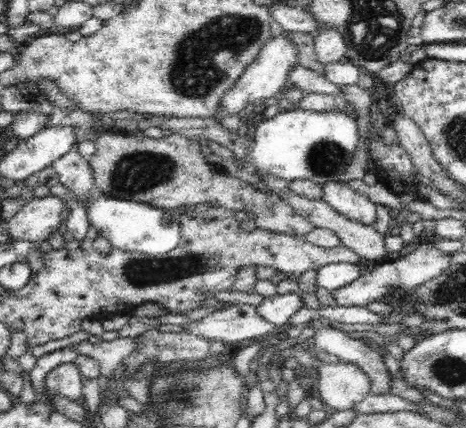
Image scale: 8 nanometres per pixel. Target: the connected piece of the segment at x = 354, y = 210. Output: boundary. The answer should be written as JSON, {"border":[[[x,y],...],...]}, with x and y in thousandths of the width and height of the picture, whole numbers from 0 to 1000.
{"border":[[[732,421],[689,430],[691,465],[730,502],[798,528],[807,512],[807,477]]]}

